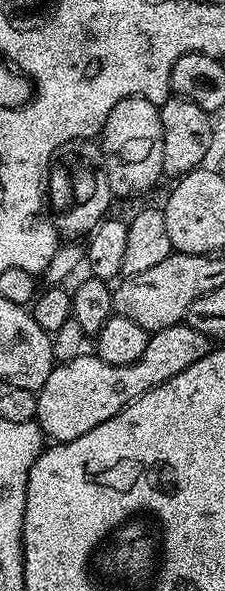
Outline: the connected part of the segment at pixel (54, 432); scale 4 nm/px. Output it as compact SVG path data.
M179 322L173 327L151 332L146 353L142 353L142 357L130 365L110 365L95 353L57 362L46 383L36 392L35 422L39 423L41 431L49 440L57 443L74 441L82 437L82 433L98 429L102 421L110 421L110 417L126 409L126 405L142 397L142 393L170 381L170 377L194 365L194 361L206 357L209 350L207 335Z

